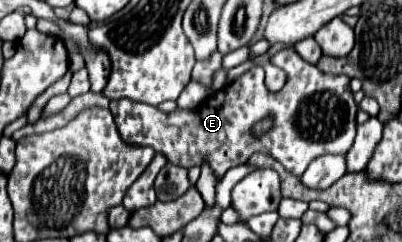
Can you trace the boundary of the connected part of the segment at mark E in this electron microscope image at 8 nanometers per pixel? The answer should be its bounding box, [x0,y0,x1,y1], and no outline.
[110,48,358,180]

